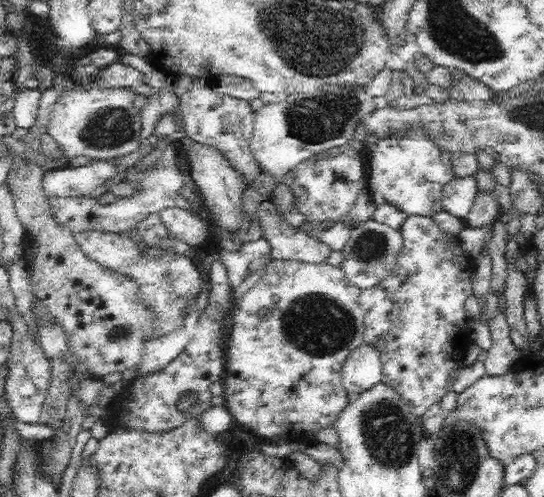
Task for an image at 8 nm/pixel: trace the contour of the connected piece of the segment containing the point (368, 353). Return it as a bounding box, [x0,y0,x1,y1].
[342,344,383,404]

